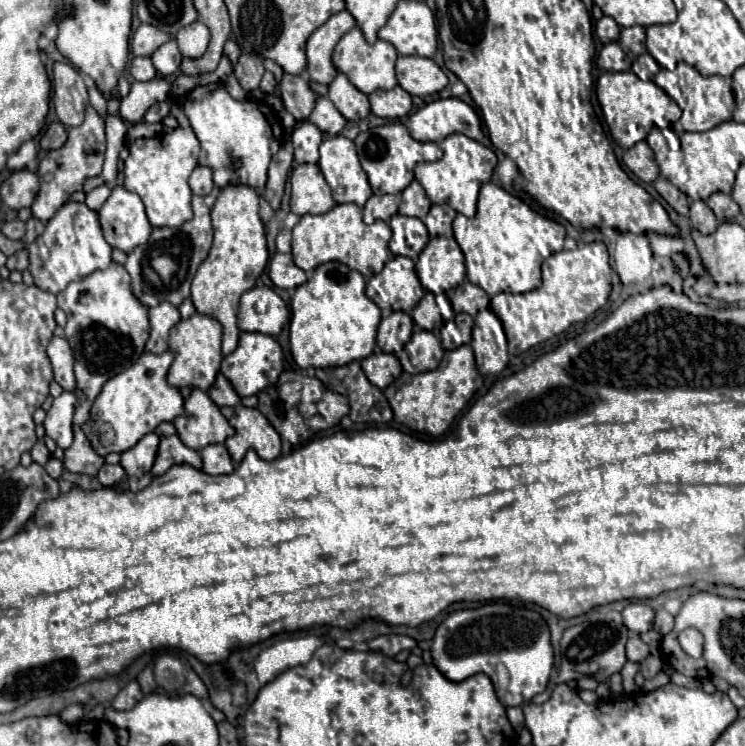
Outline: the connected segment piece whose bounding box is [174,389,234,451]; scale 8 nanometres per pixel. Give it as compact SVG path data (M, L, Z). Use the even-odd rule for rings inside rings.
M194 389L184 403L184 413L174 419L178 435L190 449L202 449L210 443L224 443L234 429L228 425L220 407L206 397L202 389Z

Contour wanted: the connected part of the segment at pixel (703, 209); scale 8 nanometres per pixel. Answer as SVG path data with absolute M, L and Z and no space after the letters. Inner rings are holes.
M700 199L690 205L690 223L692 223L694 229L698 229L704 235L714 233L716 227L718 227L714 211L704 201L700 201Z

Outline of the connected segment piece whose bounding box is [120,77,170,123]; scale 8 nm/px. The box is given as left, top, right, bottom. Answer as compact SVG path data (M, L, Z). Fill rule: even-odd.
M152 79L146 83L134 83L128 97L122 99L120 105L120 117L128 123L142 121L144 113L158 101L166 101L170 95L170 83L166 79Z

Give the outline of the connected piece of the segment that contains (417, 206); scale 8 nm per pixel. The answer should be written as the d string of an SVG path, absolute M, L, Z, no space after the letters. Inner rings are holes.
M412 181L412 183L402 191L402 205L400 205L398 213L400 213L400 215L408 215L408 217L424 219L428 211L430 211L430 199L426 197L422 185L420 185L418 181Z

